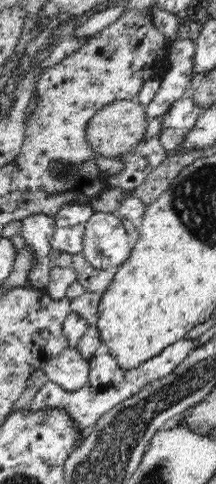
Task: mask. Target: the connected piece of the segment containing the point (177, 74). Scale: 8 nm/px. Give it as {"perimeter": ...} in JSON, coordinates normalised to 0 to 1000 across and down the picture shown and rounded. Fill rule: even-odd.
{"perimeter":[[[829,81],[778,99],[787,138],[708,209],[676,221],[676,244],[694,252],[727,238],[769,233],[829,202],[884,196],[912,174],[898,151],[903,91],[880,81]]]}

